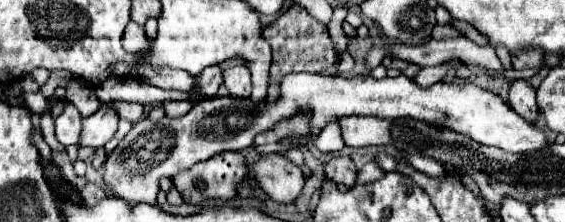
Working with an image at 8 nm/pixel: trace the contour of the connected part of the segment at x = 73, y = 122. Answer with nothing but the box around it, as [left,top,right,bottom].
[54,103,82,147]

